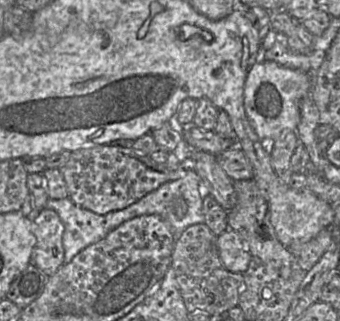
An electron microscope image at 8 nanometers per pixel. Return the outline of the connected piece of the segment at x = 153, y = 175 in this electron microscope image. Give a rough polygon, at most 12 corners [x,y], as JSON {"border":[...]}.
{"border":[[131,147],[73,151],[59,170],[68,197],[97,214],[135,203],[176,169]]}

